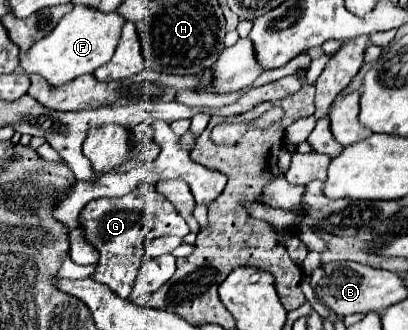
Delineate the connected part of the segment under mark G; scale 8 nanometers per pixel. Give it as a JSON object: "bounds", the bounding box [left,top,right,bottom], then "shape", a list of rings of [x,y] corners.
{"bounds":[81,183,189,299],"shape":[[[143,183],[133,193],[123,197],[103,197],[89,201],[87,207],[81,211],[81,225],[89,243],[101,253],[99,267],[95,271],[95,279],[111,287],[119,297],[127,299],[135,277],[143,265],[147,253],[147,241],[155,237],[149,221],[165,221],[165,235],[179,235],[185,237],[189,233],[187,223],[179,217],[173,203],[165,199],[165,195],[157,193],[155,185]]]}

